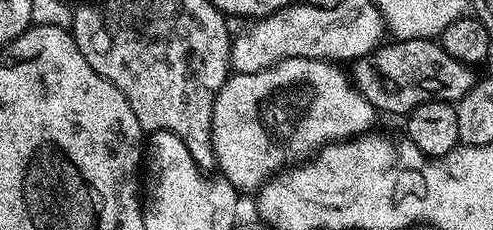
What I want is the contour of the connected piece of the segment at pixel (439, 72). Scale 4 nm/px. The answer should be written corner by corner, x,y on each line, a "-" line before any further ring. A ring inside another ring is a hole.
405,38
381,44
371,54
355,59
350,66
350,81
377,112
407,116
418,104
457,103
474,85
473,67
462,64
431,38

